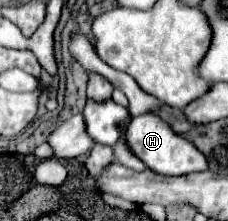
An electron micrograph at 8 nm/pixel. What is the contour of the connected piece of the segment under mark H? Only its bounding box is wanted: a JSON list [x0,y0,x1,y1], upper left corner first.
[124,115,206,175]

